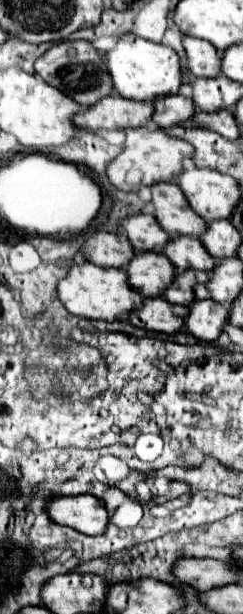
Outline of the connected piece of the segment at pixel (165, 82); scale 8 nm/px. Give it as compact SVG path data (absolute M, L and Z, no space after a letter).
M134 34L122 36L118 46L104 56L108 60L108 70L110 70L116 92L130 100L154 102L156 98L178 94L178 90L184 82L180 56L176 54L174 48L168 48L164 44L154 44L154 42L134 36Z

